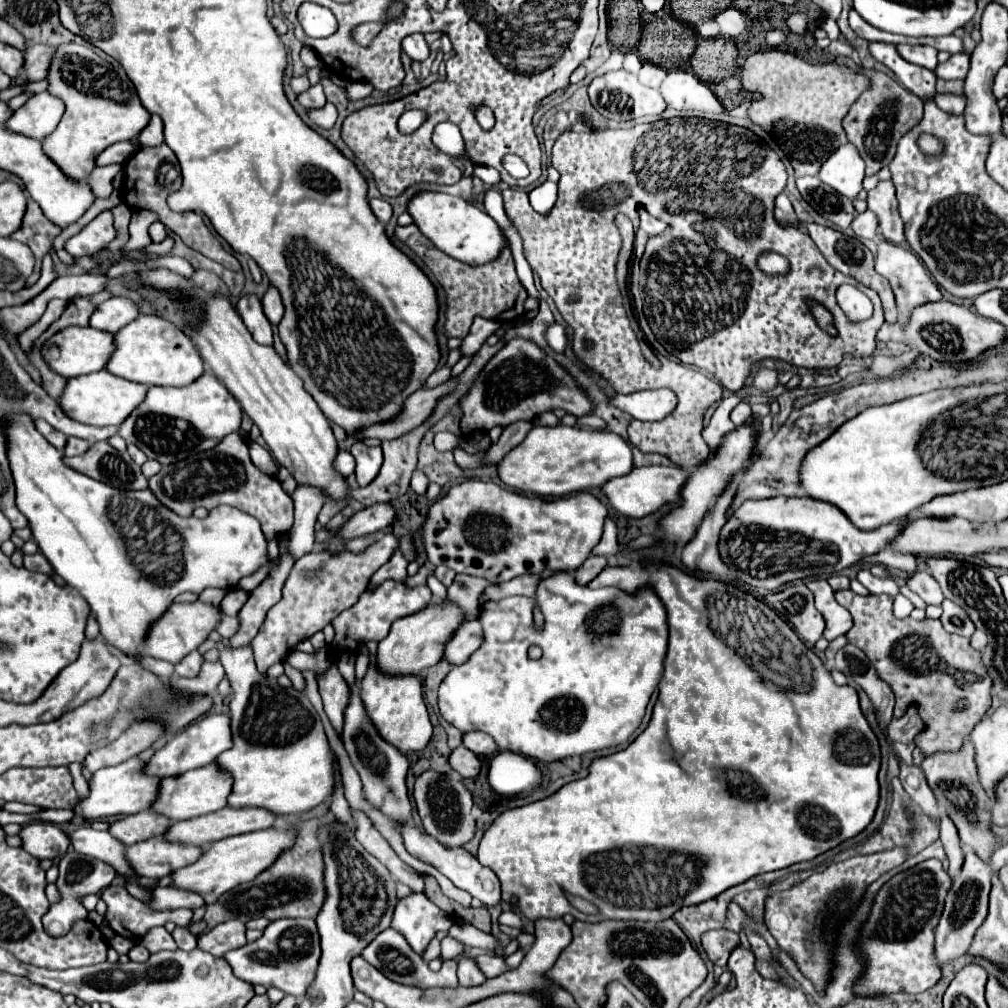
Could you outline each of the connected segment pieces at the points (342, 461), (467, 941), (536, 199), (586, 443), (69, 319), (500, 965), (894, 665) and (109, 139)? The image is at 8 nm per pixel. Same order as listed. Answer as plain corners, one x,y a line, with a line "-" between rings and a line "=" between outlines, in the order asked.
339,451
337,459
335,459
335,469
343,475
343,477
349,477
353,471
355,471
355,459
349,451
=
455,923
449,929
449,937
457,939
465,947
481,947
481,949
489,949
489,951
493,951
495,945
497,945
497,939
495,937
491,937
489,933
479,931
473,925
459,925
459,923
=
545,181
543,185
535,187
529,193
529,205
539,215
549,215
555,201
557,201
557,183
553,183
553,181
=
567,425
533,427
525,441
497,463
497,475
507,487
539,497
565,497
595,489
609,479
627,475
631,469
631,447
619,435
611,431
591,431
=
73,297
69,307
63,311
61,319
57,319
41,339
47,341
47,337
53,337
55,333
59,333
59,329
65,329
69,325
79,325
79,327
89,325
89,317
93,311
95,305
91,303
91,297
=
479,955
475,961
477,961
479,969
483,969
485,977
497,977
497,975
509,971
509,967
507,967
507,963
505,963
503,957
495,957
495,955
=
837,591
835,599
839,605
849,609
853,617
853,627
847,633
849,643
859,647
869,661
875,665
879,679
883,679
895,695
895,717
903,717
909,705
917,705
919,715
925,723
925,729
915,737
915,745
927,757
937,751
959,751
963,741
969,737
971,729
983,719
991,707
991,677
981,663
981,653
969,645
969,639
961,635
947,633
939,619
897,619
893,615
893,597
891,595
867,595
861,597
847,591
=
59,45
49,69
49,93
61,97
67,111
57,129
45,139
43,149
71,181
85,181
93,171
95,157
113,143
131,141
149,123
151,115
141,105
137,91
117,61
109,61
93,47

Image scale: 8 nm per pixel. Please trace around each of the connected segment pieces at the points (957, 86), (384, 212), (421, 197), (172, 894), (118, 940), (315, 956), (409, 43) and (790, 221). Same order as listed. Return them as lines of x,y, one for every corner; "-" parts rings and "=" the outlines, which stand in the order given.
939,79
937,81
937,91
939,93
955,93
955,95
961,95
963,93
963,81
943,81
943,79
=
371,199
371,201
369,201
369,205
371,205
371,209
373,209
375,217
377,217
383,225
391,219
393,211
391,211
391,205
389,205
385,199
=
419,193
409,201
407,211
427,239
431,239
447,255
467,265
491,263
503,249
509,247
497,223
487,213
461,197
451,197
445,193
=
157,887
153,889
153,901
149,903
151,909
167,911
167,909
195,909
203,907
205,901
195,891
183,891
179,887
=
115,935
114,938
109,942
110,947
115,949
119,955
127,954
130,949
132,948
132,942
133,946
136,944
136,939
131,938
124,938
120,935
=
277,919
269,923
269,927
257,941
223,955
223,959
231,965
235,977
251,985
277,987
283,993
295,995
299,999
305,995
307,987
315,979
319,957
319,933
313,919
=
421,33
409,35
403,39
403,51
413,59
413,61
425,61
429,57
429,45
=
781,193
781,195
775,199
773,217
779,221
779,225
785,225
785,227
797,227
797,217
795,217
793,205
791,205
791,201
789,201
789,197
787,197
785,193

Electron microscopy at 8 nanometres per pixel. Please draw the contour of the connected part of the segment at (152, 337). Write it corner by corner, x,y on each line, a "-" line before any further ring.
139,315
133,323
115,335
115,343
117,349
111,355
107,369
123,379
143,385
185,387
205,373
203,359
193,341
171,321
165,321
157,315

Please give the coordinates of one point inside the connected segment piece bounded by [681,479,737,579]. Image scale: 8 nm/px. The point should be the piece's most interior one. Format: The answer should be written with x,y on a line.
701,554

